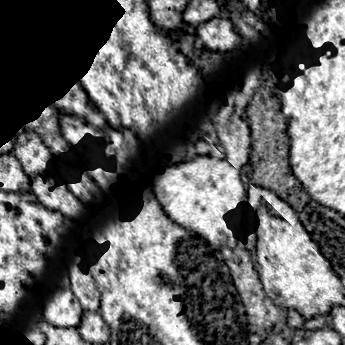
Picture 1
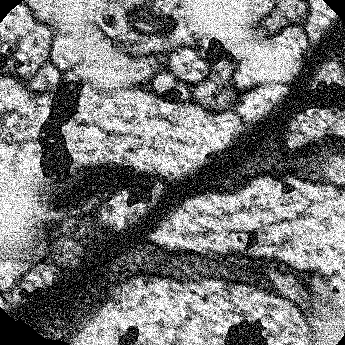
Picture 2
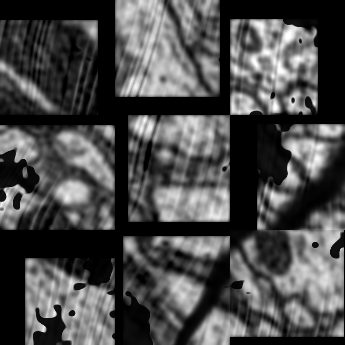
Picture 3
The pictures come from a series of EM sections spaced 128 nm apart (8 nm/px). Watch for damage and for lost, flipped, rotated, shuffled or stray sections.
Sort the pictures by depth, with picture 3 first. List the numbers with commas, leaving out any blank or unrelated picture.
3, 2, 1

